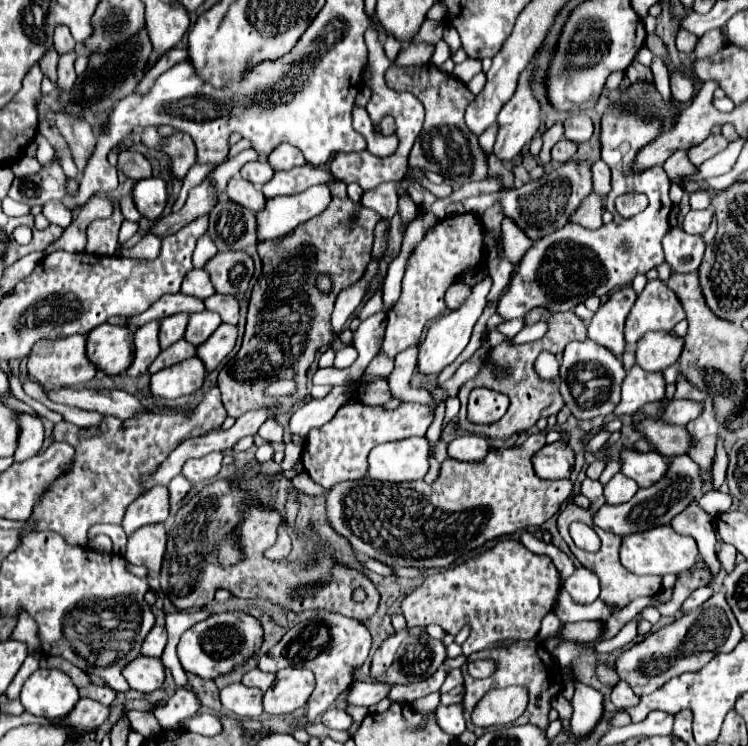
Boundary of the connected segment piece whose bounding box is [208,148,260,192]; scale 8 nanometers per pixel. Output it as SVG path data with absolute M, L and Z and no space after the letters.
M254 148L244 150L244 152L240 152L236 158L232 158L232 160L228 160L228 162L220 164L212 174L208 174L208 178L216 184L216 190L218 190L218 192L224 192L226 182L228 182L230 178L238 176L240 168L242 168L246 162L252 162L252 160L260 160L258 152L256 152Z

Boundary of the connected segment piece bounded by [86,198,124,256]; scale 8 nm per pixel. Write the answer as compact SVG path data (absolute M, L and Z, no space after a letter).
M110 198L114 212L110 218L98 218L94 220L86 234L88 234L88 246L86 252L90 254L100 254L100 256L112 256L116 254L116 246L118 246L118 230L124 222L124 216L120 212L120 204L118 200Z

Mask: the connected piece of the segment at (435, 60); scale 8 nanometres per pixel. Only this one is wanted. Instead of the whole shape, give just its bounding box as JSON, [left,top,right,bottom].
[430,40,450,66]

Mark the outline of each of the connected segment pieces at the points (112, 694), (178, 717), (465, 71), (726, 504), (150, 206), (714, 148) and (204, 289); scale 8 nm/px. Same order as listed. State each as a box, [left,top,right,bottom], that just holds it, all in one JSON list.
[[80,684,116,704],[154,688,200,728],[454,60,482,84],[698,492,732,516],[132,178,168,220],[688,136,728,168],[182,270,216,300]]

